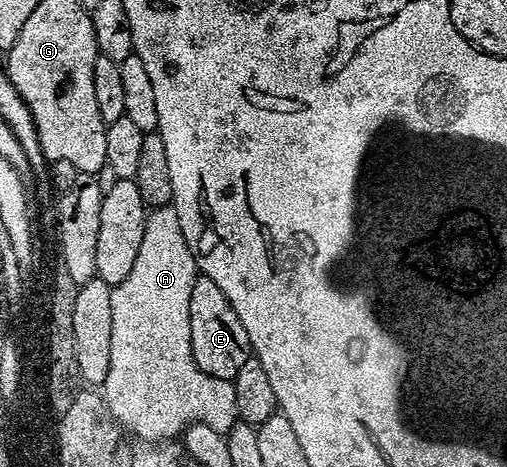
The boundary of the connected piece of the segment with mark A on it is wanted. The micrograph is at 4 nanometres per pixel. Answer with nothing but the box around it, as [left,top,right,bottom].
[104,205,239,444]

